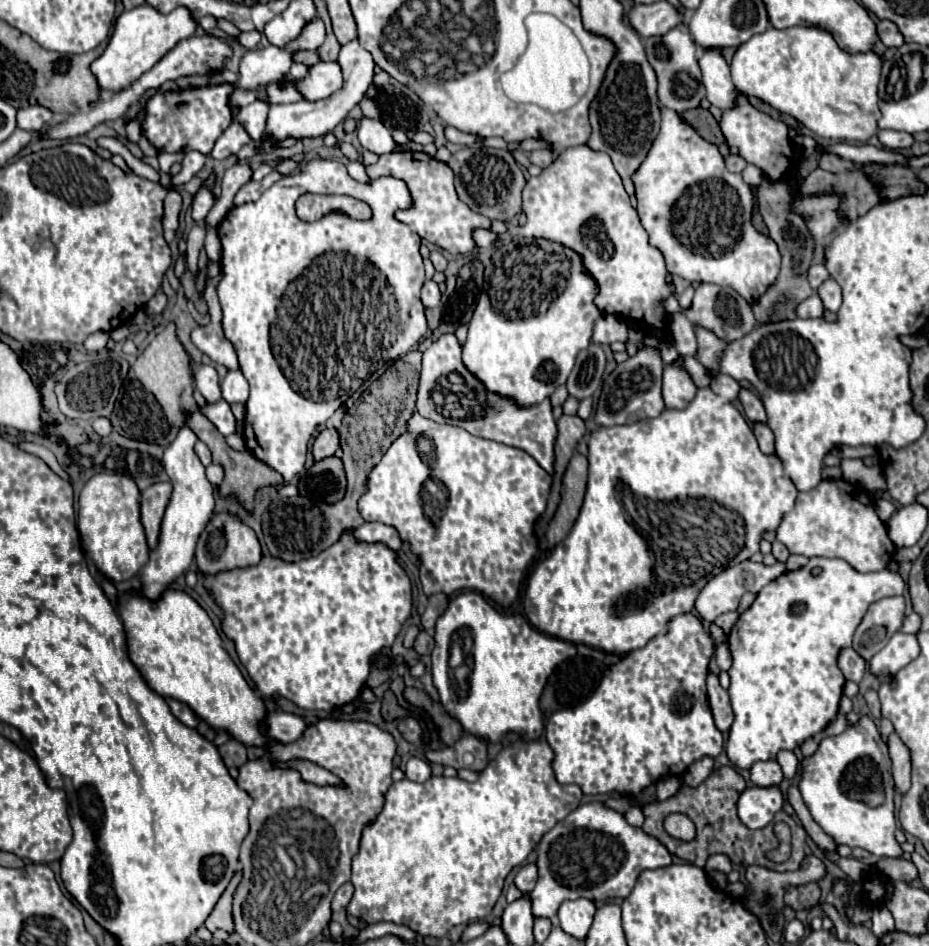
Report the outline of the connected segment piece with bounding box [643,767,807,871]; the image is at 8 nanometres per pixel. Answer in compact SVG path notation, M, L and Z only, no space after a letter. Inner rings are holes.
M719 767L715 769L699 787L689 787L685 783L681 783L679 791L665 799L665 801L659 801L659 803L649 803L643 807L643 815L645 815L645 823L643 823L643 831L657 837L673 855L677 855L679 859L683 861L691 861L693 865L699 865L699 867L705 867L705 861L715 855L715 853L723 853L727 855L733 863L737 865L743 865L743 867L749 867L749 865L759 865L759 867L767 867L767 869L773 869L773 871L793 871L797 867L797 863L803 861L805 857L805 841L807 841L807 833L801 825L797 825L787 813L779 811L775 821L769 823L767 827L763 829L747 829L739 817L737 817L737 799L739 795L745 791L745 779L733 769L733 767ZM671 813L685 813L697 827L697 839L689 841L689 843L683 843L675 837L669 837L669 833L663 829L663 819ZM777 821L785 821L789 827L791 827L791 857L789 861L781 863L781 865L775 865L771 863L765 853L771 851L771 849L777 849L779 847L779 841L777 837L773 835L773 825Z

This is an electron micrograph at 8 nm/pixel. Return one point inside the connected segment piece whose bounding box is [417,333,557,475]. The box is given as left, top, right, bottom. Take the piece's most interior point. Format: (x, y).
(442, 396)

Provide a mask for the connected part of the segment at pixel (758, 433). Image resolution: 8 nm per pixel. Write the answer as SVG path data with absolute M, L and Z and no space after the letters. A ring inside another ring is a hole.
M755 423L753 425L753 431L755 431L755 437L759 441L759 449L765 453L765 455L773 455L775 453L775 439L773 439L773 431L763 425L763 423Z

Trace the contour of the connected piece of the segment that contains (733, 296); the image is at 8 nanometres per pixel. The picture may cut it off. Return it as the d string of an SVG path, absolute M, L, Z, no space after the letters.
M701 283L695 289L691 309L687 309L687 319L693 325L701 325L705 329L711 329L717 337L721 337L729 343L747 335L755 327L755 317L753 317L751 305L739 293L735 293L731 287L719 287L713 283Z

